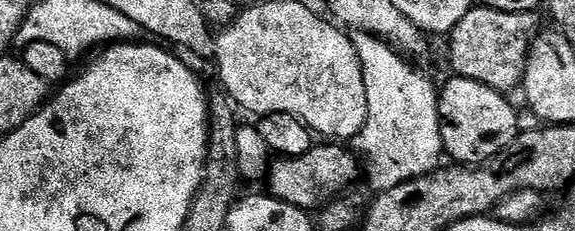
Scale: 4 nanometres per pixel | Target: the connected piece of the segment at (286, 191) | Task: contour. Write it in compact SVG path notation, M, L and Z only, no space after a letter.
M316 144L313 145L310 152L306 152L301 158L277 157L268 167L267 193L286 204L294 204L298 208L309 212L323 207L331 202L333 198L341 197L347 191L344 189L359 174L360 177L362 174L361 159L351 149L348 151L344 146L347 145Z

